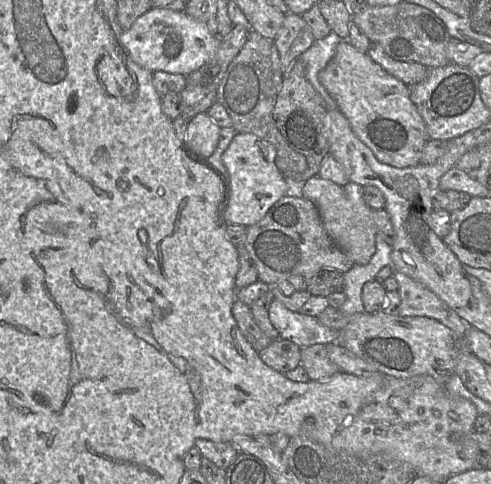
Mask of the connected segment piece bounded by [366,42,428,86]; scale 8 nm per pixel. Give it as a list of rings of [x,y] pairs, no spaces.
[[[371,42],[366,53],[390,75],[408,86],[421,82],[427,75],[428,68],[425,65],[395,60],[385,53],[379,43]]]

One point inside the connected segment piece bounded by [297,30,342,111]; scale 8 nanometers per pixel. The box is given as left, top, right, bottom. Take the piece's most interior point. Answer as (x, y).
(316, 57)

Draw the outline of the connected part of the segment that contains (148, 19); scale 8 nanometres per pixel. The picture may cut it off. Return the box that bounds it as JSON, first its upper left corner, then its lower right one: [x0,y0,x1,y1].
[121,8,222,75]

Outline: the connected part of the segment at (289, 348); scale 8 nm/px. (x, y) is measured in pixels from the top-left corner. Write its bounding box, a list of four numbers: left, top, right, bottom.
[259,338,301,374]

